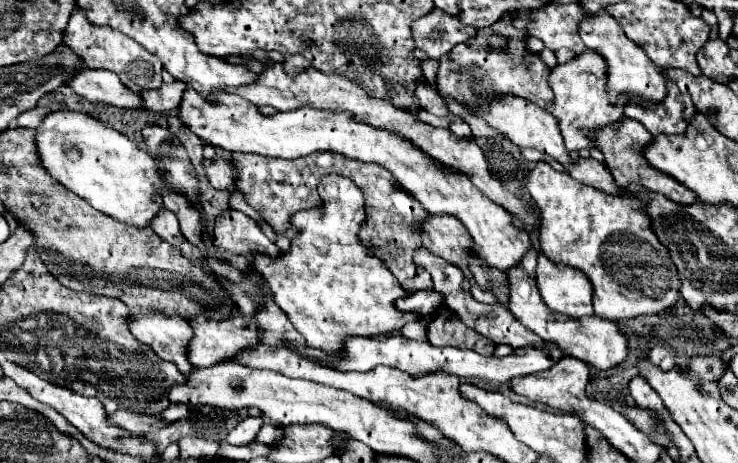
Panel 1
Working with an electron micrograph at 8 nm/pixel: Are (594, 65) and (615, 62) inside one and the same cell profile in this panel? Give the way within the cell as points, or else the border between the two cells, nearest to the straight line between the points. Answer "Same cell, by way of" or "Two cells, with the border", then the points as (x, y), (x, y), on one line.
Two cells, with the border (587, 49), (596, 51), (600, 56), (604, 57), (606, 63), (607, 97), (610, 104), (616, 105), (622, 101)

